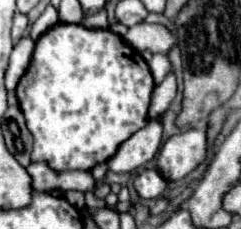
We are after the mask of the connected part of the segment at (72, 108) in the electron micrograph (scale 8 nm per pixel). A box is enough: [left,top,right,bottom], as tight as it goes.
[17,23,153,171]

